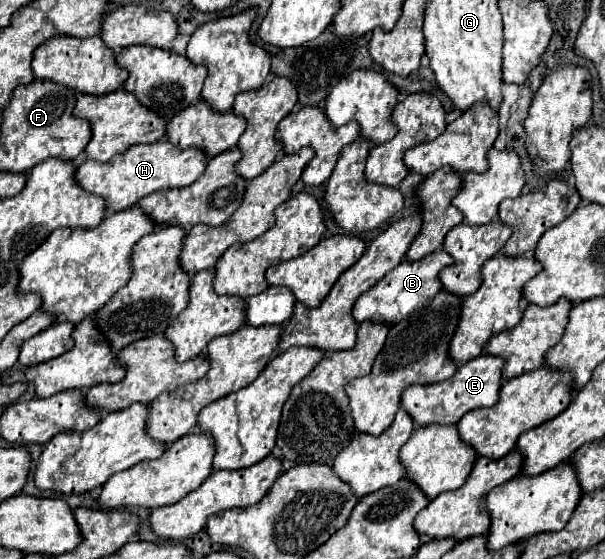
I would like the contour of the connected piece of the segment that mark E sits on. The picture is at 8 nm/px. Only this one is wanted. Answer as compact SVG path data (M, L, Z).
M479 355L473 361L461 365L453 377L433 383L433 385L413 385L401 395L401 407L411 415L417 427L427 427L433 423L455 425L465 413L477 407L491 407L497 403L501 387L501 367L503 361L491 355Z

